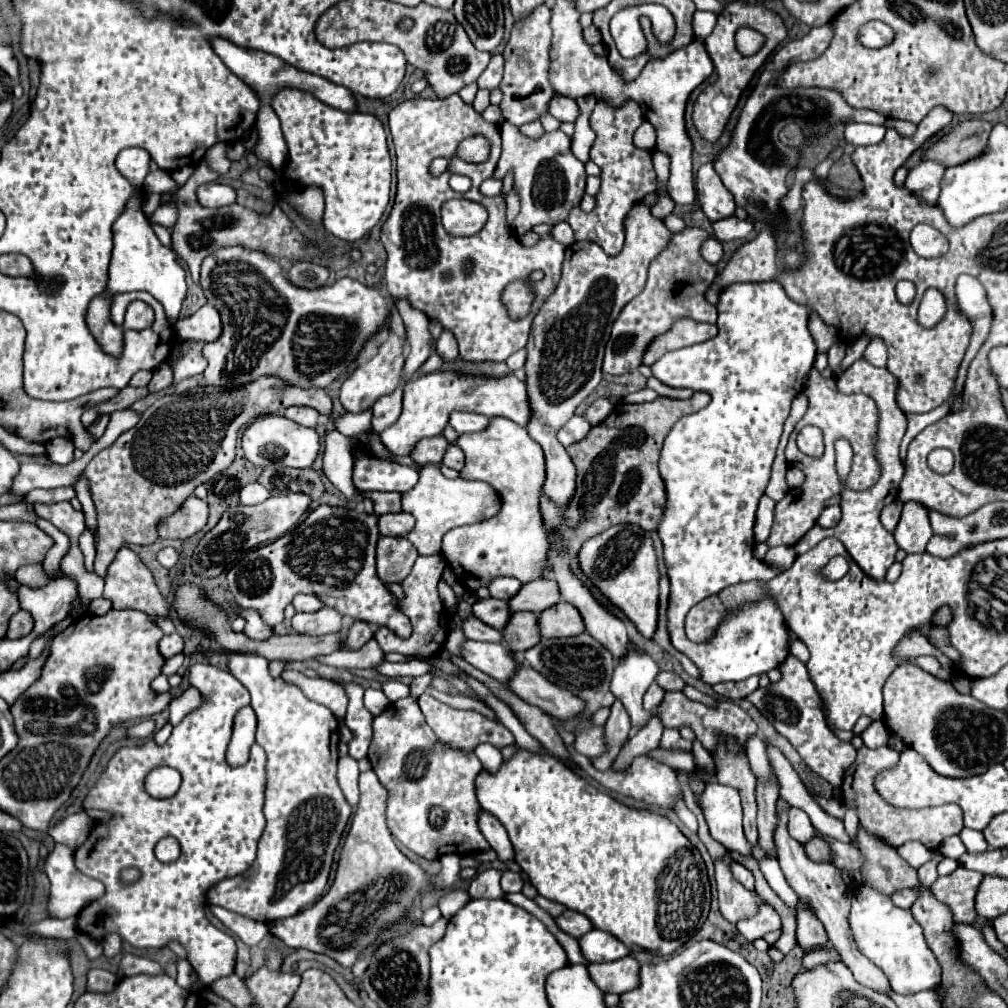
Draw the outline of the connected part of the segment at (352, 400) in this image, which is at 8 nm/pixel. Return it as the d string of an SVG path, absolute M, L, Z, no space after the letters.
M395 332L389 334L387 342L383 342L379 346L379 352L377 356L373 356L369 362L361 364L341 386L341 394L339 394L339 400L343 404L343 408L347 412L365 412L369 410L381 396L385 394L391 394L395 388L397 388L397 382L399 382L399 372L403 368L403 362L405 362L405 356L403 356L403 344L405 344L405 338L403 336L397 336Z

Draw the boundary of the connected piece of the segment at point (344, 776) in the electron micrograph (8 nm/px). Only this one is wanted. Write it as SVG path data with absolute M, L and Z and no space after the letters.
M343 756L339 758L339 772L337 772L337 780L339 786L345 794L345 798L349 800L349 804L355 808L359 802L359 788L357 788L357 778L359 778L359 768L357 768L357 760L353 760L351 756Z

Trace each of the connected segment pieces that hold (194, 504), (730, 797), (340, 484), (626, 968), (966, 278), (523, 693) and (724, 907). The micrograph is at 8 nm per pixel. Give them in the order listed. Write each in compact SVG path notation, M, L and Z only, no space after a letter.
M191 496L173 516L161 522L159 536L187 540L189 536L199 532L205 524L207 524L207 502L199 500L197 496Z
M711 782L699 796L699 808L709 826L709 834L727 850L751 855L752 848L746 840L740 795L731 786Z
M339 432L325 434L325 454L323 454L323 472L333 482L333 486L345 496L357 496L353 486L353 458L351 458L351 440Z
M625 956L615 962L589 964L587 968L591 978L605 994L621 995L639 986L639 962L631 956Z
M960 275L957 280L957 298L959 298L961 310L973 322L973 334L987 334L991 326L993 310L989 306L982 284L970 275Z
M519 666L517 674L509 682L509 688L525 702L541 708L543 712L553 712L553 717L561 717L562 720L572 719L585 712L585 702L581 702L581 698L545 680L529 666Z
M727 852L723 858L715 860L715 876L719 890L719 912L725 920L735 924L741 918L751 918L757 910L757 902L763 902L755 892L745 890L731 874L729 866L735 860Z

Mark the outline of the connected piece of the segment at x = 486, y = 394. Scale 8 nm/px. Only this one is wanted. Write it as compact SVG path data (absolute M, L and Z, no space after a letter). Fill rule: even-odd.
M433 372L417 380L411 380L405 386L403 412L399 420L387 430L383 430L379 438L393 456L409 456L419 440L441 434L449 422L449 414L455 410L477 412L487 418L497 418L497 416L509 418L523 428L529 424L531 418L531 406L525 382L517 380L515 376L483 378L483 376L461 376L455 372Z

